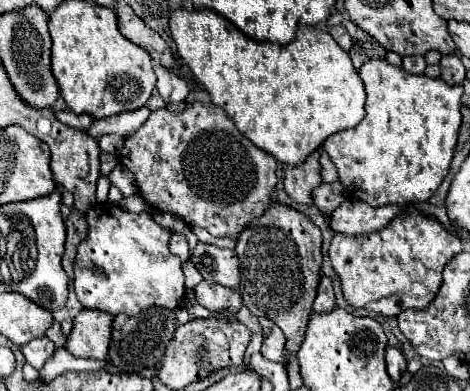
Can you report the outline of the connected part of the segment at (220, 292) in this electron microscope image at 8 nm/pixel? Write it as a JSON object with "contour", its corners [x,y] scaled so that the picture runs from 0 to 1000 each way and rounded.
{"contour":[[[426,721],[417,737],[413,737],[413,752],[417,752],[417,767],[451,793],[451,798],[472,798],[472,793],[489,793],[489,798],[506,798],[515,788],[515,762],[506,747],[498,747],[494,737],[481,737],[481,731],[464,731],[460,721]]]}

